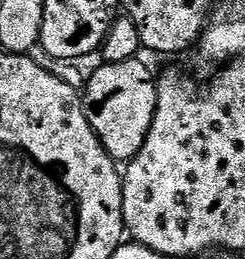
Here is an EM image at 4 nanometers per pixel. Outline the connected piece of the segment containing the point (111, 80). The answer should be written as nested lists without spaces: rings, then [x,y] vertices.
[[[138,58],[120,61],[118,63],[103,63],[103,68],[98,68],[94,73],[89,73],[84,87],[81,89],[82,109],[97,134],[98,141],[106,147],[106,152],[115,162],[129,162],[144,144],[144,138],[152,124],[154,110],[156,108],[156,80],[150,72],[141,64]]]

